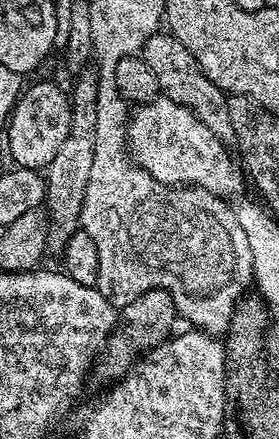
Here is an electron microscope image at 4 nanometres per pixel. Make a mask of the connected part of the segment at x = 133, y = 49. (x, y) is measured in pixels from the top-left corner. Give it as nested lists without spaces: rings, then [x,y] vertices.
[[[91,28],[92,48],[98,57],[100,53],[98,63],[100,90],[97,99],[97,142],[94,143],[94,163],[82,202],[80,224],[98,247],[98,279],[95,287],[109,303],[115,307],[133,303],[140,295],[146,293],[146,287],[150,287],[152,271],[156,271],[158,267],[166,267],[172,271],[170,273],[164,271],[162,279],[182,283],[179,288],[181,299],[178,311],[188,311],[183,320],[189,326],[199,327],[207,334],[224,335],[229,332],[232,317],[236,314],[236,306],[249,292],[254,281],[250,243],[246,241],[246,231],[242,231],[233,206],[227,200],[215,197],[213,193],[208,193],[204,189],[163,185],[161,181],[155,181],[133,160],[128,158],[127,161],[124,158],[126,122],[129,120],[130,111],[124,98],[117,91],[116,80],[112,76],[118,59],[137,56],[156,33],[153,29]]]

